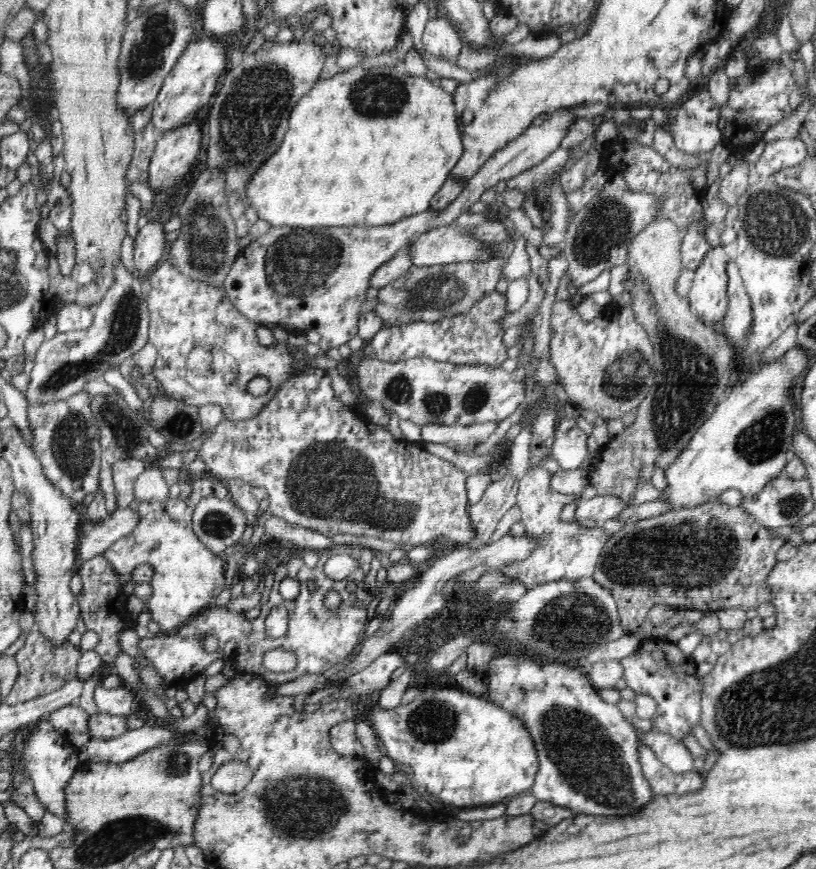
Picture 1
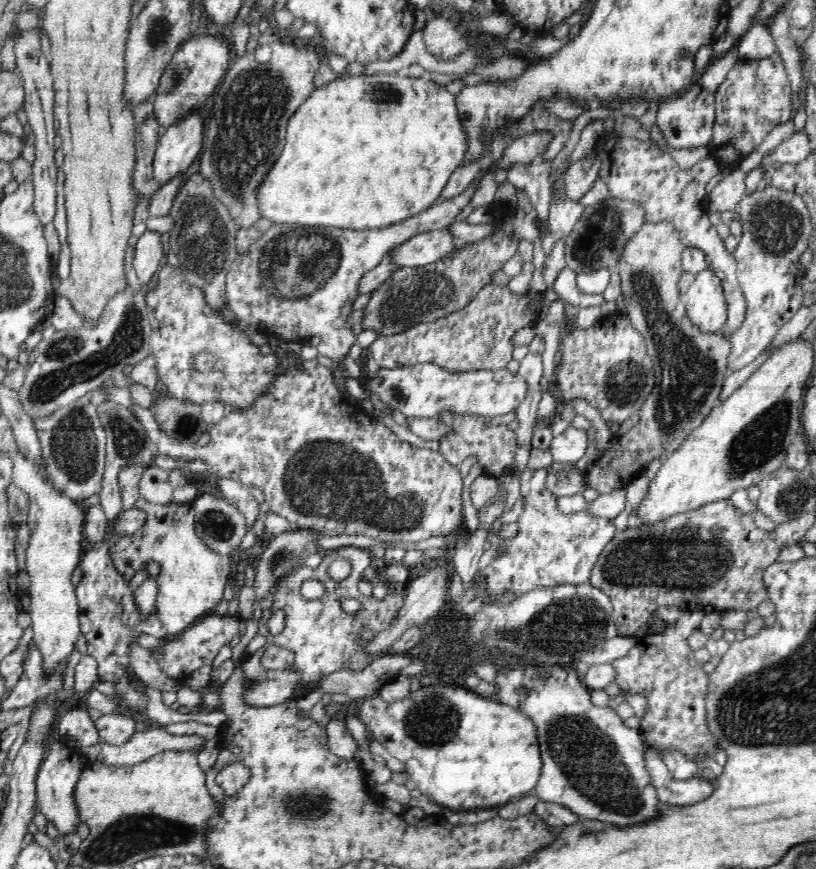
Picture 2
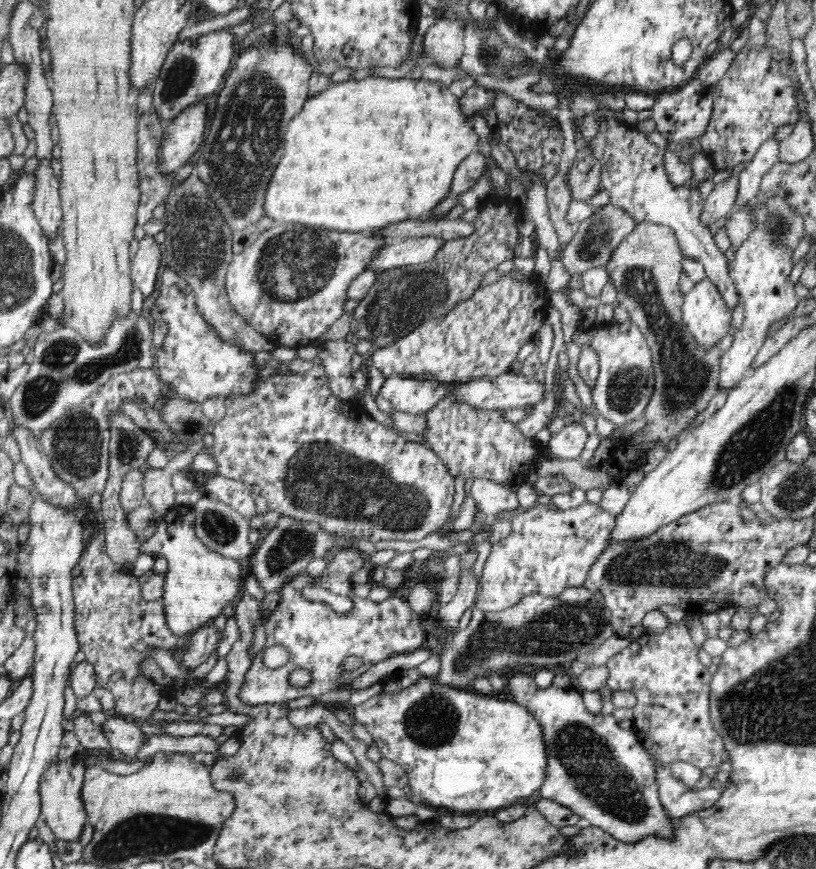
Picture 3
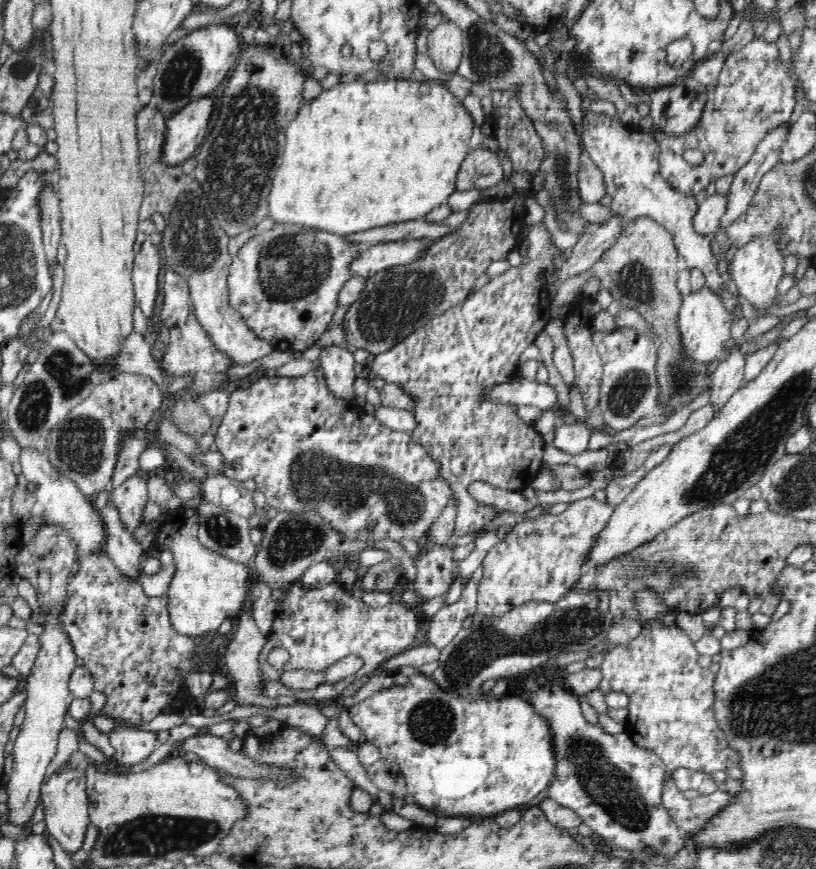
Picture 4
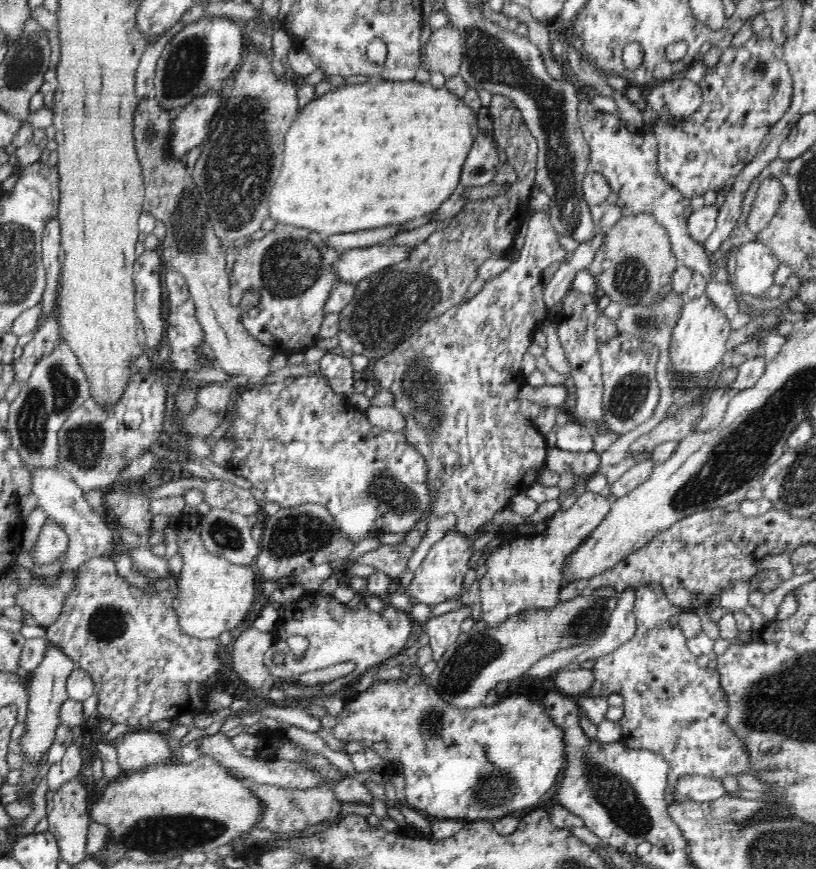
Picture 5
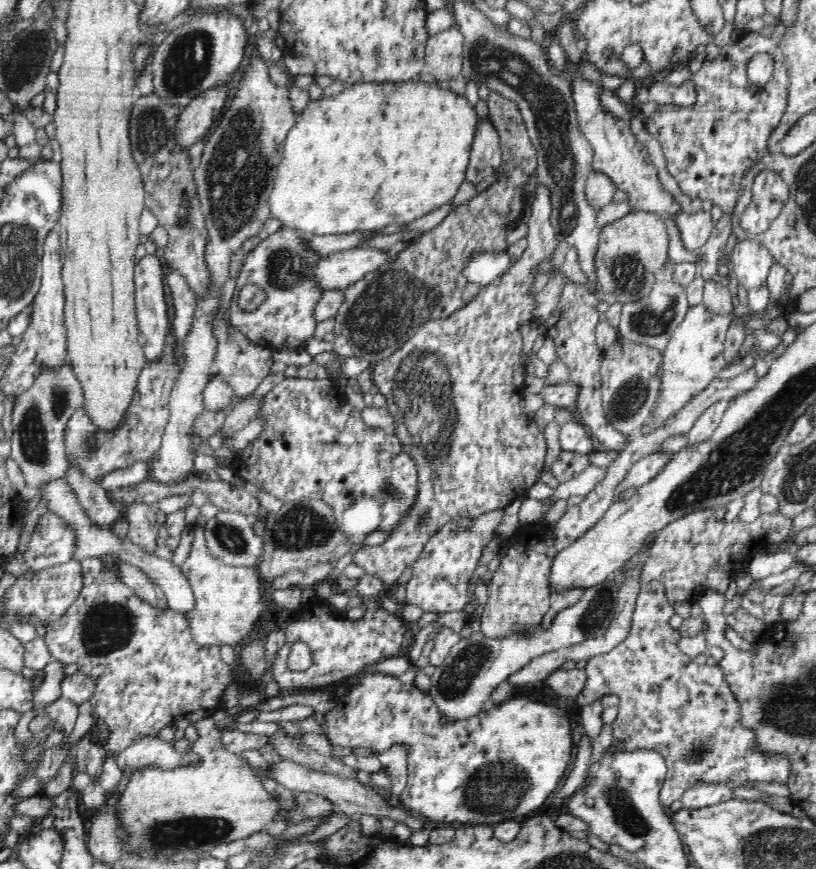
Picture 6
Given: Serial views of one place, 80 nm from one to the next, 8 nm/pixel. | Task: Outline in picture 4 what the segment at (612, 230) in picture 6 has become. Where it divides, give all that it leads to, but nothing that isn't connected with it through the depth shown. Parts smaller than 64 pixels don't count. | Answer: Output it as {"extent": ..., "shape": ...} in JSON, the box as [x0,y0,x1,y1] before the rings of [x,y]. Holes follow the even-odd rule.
{"extent":[550,218,711,418],"shape":[[[634,218],[634,220],[626,220],[624,230],[620,234],[620,238],[614,242],[614,246],[610,250],[602,253],[601,259],[587,270],[579,275],[567,279],[557,287],[556,292],[551,294],[550,319],[558,318],[560,310],[564,304],[572,303],[577,299],[579,291],[583,290],[590,278],[596,277],[600,279],[601,288],[607,288],[614,299],[620,301],[622,306],[636,309],[642,314],[646,323],[650,324],[654,342],[657,344],[657,361],[656,374],[658,377],[658,407],[657,413],[667,412],[668,418],[674,414],[675,410],[679,410],[685,404],[692,402],[698,394],[702,394],[708,388],[711,388],[711,378],[708,377],[706,370],[709,364],[701,362],[693,362],[684,355],[682,349],[682,337],[678,328],[678,311],[681,305],[682,296],[677,289],[678,278],[678,251],[674,245],[674,238],[664,226],[657,224],[652,218]]]}

